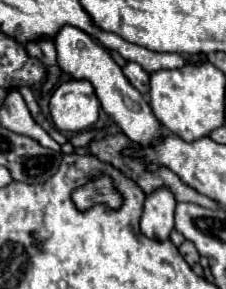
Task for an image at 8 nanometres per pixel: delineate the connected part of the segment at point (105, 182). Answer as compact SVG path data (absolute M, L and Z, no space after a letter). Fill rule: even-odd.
M103 176L103 178L97 178L97 180L77 188L73 192L73 202L81 210L91 208L97 202L105 202L111 208L119 208L121 206L121 196L117 196L117 192L113 192L113 184L111 184L109 176Z

